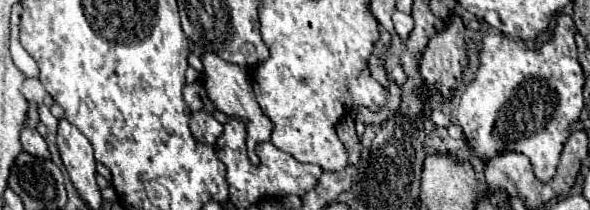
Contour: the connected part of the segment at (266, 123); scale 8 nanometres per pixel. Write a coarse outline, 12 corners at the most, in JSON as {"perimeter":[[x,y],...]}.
{"perimeter":[[204,53],[206,91],[218,111],[246,121],[246,145],[256,145],[274,125],[262,113],[252,75],[214,53]]}

